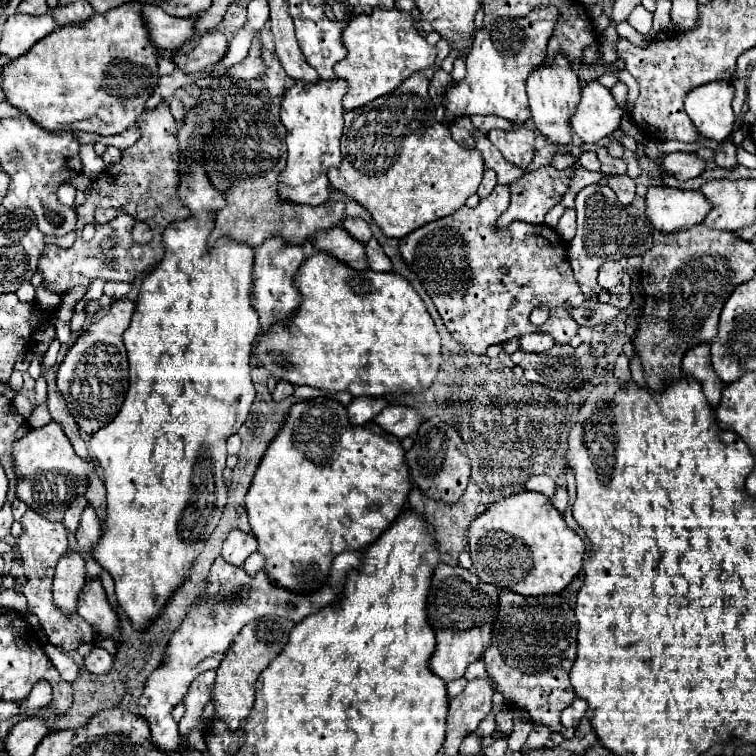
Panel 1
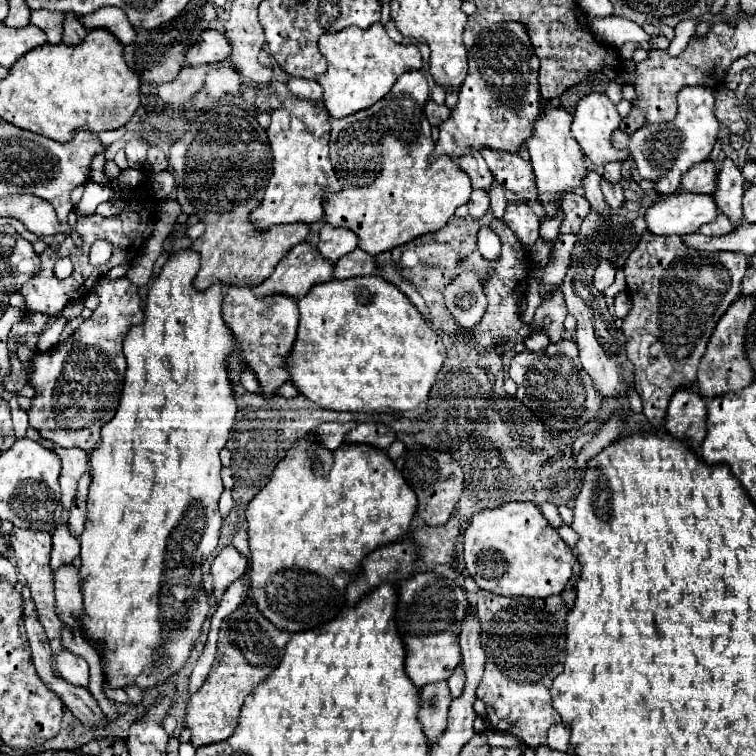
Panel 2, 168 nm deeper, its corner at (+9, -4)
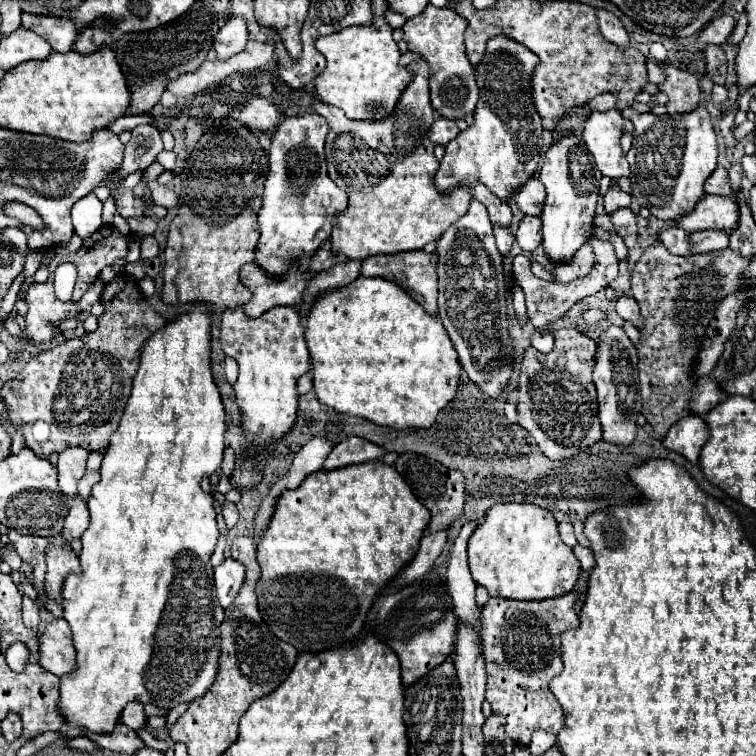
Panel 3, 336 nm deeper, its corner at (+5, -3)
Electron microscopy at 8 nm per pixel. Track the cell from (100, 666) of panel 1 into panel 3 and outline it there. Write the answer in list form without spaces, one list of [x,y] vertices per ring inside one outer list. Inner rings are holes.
[[[52,620],[38,636],[40,640],[40,664],[56,676],[70,676],[76,670],[76,648],[72,644],[72,632],[66,620]]]

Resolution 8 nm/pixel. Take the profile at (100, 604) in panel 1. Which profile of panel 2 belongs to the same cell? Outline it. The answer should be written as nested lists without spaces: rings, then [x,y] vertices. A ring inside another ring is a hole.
[[[64,565],[54,571],[54,589],[56,589],[56,613],[58,617],[70,625],[78,627],[74,621],[74,613],[82,611],[82,589],[78,579],[78,569],[74,565]]]

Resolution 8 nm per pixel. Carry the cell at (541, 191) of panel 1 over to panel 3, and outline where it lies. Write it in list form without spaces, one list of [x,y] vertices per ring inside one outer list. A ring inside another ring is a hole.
[[[524,216],[516,230],[516,242],[524,252],[534,252],[542,244],[540,216]]]

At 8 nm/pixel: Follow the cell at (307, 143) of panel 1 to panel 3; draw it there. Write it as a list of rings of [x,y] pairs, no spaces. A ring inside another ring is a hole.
[[[304,114],[284,118],[272,136],[270,172],[258,212],[260,240],[256,246],[256,264],[268,274],[282,276],[292,258],[318,250],[330,238],[334,214],[346,210],[348,196],[334,184],[326,170],[326,134],[328,124],[322,116]]]

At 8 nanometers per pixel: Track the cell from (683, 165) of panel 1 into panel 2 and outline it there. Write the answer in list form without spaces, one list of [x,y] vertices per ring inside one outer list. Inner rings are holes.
[[[704,161],[694,165],[690,171],[682,175],[682,191],[690,193],[714,193],[714,181],[718,177],[718,169],[712,161]]]

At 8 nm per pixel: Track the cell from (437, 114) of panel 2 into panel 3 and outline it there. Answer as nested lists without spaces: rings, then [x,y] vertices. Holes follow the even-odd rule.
[[[438,118],[432,122],[430,130],[428,130],[428,136],[434,144],[446,144],[448,140],[452,140],[454,136],[458,136],[458,126],[454,120],[448,120],[448,118]]]

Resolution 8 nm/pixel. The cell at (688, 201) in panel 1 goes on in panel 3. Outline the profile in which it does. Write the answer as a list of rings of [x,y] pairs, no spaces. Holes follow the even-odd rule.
[[[702,196],[702,200],[696,204],[696,208],[682,218],[676,220],[676,226],[680,226],[686,232],[696,230],[708,230],[708,228],[722,228],[730,230],[738,222],[738,204],[730,196]]]

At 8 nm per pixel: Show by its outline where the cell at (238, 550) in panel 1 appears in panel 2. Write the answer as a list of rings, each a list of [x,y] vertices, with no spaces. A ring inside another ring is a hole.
[[[232,545],[230,547],[224,547],[212,561],[212,567],[210,567],[210,573],[214,577],[214,601],[216,605],[222,601],[222,595],[224,591],[238,579],[244,575],[246,571],[246,565],[248,565],[248,559],[238,553]]]

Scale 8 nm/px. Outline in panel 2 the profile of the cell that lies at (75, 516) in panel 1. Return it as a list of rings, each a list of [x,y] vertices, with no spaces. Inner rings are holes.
[[[54,445],[54,453],[62,461],[62,471],[60,471],[62,505],[64,505],[64,509],[70,509],[74,493],[76,493],[76,481],[82,477],[84,471],[88,471],[88,453],[78,447],[60,449],[56,445]]]

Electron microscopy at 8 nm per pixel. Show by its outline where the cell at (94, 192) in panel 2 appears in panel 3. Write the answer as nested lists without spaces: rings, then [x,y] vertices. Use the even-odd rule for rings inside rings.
[[[94,194],[80,198],[72,206],[72,224],[80,238],[94,234],[98,228],[102,228],[102,202]]]

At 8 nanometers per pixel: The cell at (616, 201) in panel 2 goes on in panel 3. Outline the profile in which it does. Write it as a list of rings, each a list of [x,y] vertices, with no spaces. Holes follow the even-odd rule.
[[[618,208],[616,212],[612,212],[608,216],[610,216],[610,222],[612,222],[614,230],[624,238],[626,246],[632,248],[636,244],[636,236],[638,236],[634,212],[630,208]]]

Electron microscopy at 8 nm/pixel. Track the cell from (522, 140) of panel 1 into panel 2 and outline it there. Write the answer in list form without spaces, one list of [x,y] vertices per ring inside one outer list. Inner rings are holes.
[[[482,149],[482,157],[488,163],[494,179],[508,191],[516,193],[520,201],[532,203],[536,201],[536,183],[530,163],[526,163],[518,155],[500,153],[492,149]]]

